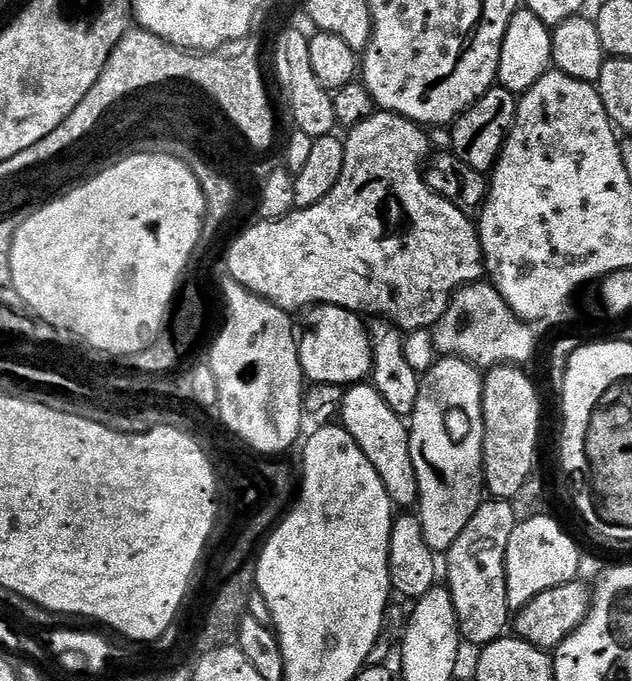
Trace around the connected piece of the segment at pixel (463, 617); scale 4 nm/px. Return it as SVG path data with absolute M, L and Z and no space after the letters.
M488 498L481 503L480 509L474 514L474 518L470 518L470 522L466 522L466 530L462 530L462 534L458 534L458 542L454 542L450 546L450 550L446 553L446 560L448 560L448 581L446 581L446 587L450 598L454 604L454 614L458 618L458 626L460 627L461 637L469 645L473 646L483 646L486 644L492 644L495 640L501 639L505 635L506 629L504 627L509 627L510 624L510 609L508 606L508 599L506 598L506 546L510 542L510 534L515 530L518 523L518 515L512 509L513 505L506 500L498 500L495 498Z

